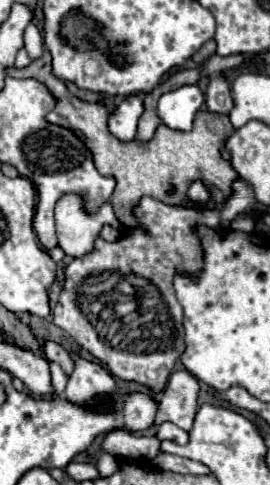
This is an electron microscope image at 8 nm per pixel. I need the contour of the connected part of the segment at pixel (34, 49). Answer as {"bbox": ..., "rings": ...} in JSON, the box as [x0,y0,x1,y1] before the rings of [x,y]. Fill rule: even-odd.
{"bbox":[24,23,44,59],"rings":[[[30,23],[26,27],[26,33],[24,33],[24,49],[28,51],[30,59],[38,59],[44,53],[44,41],[42,41],[42,35],[36,29],[34,23]]]}

